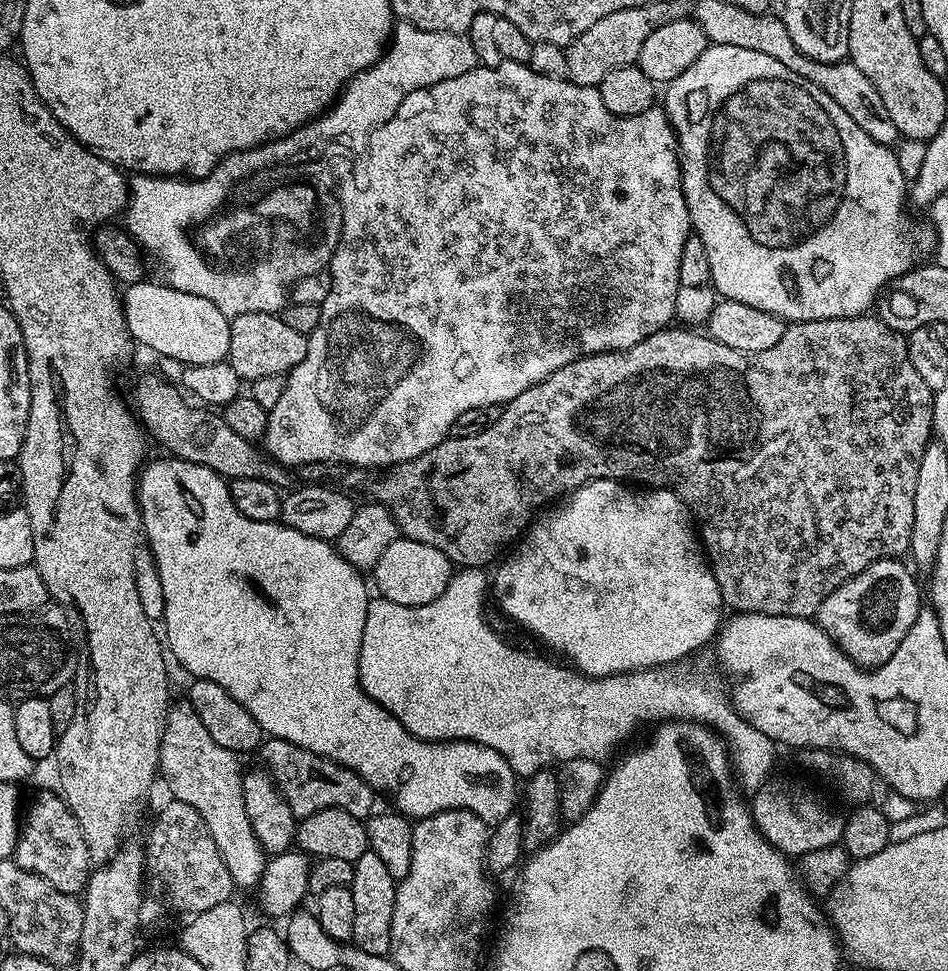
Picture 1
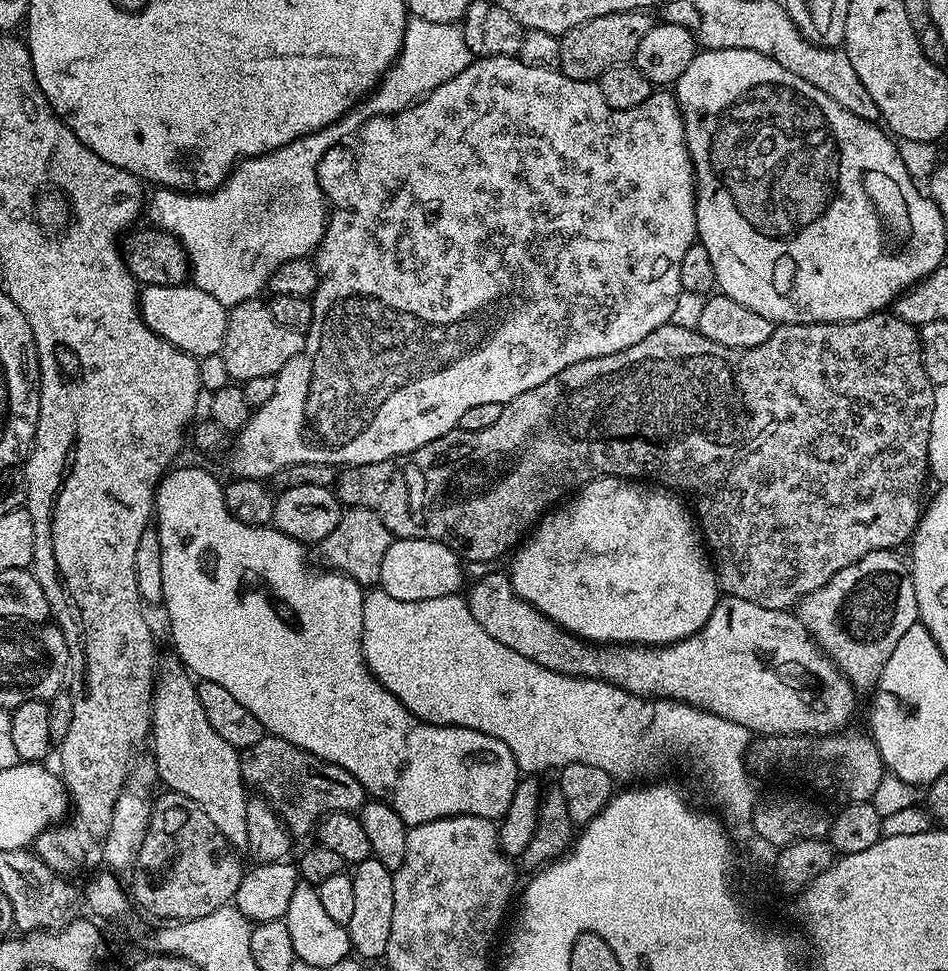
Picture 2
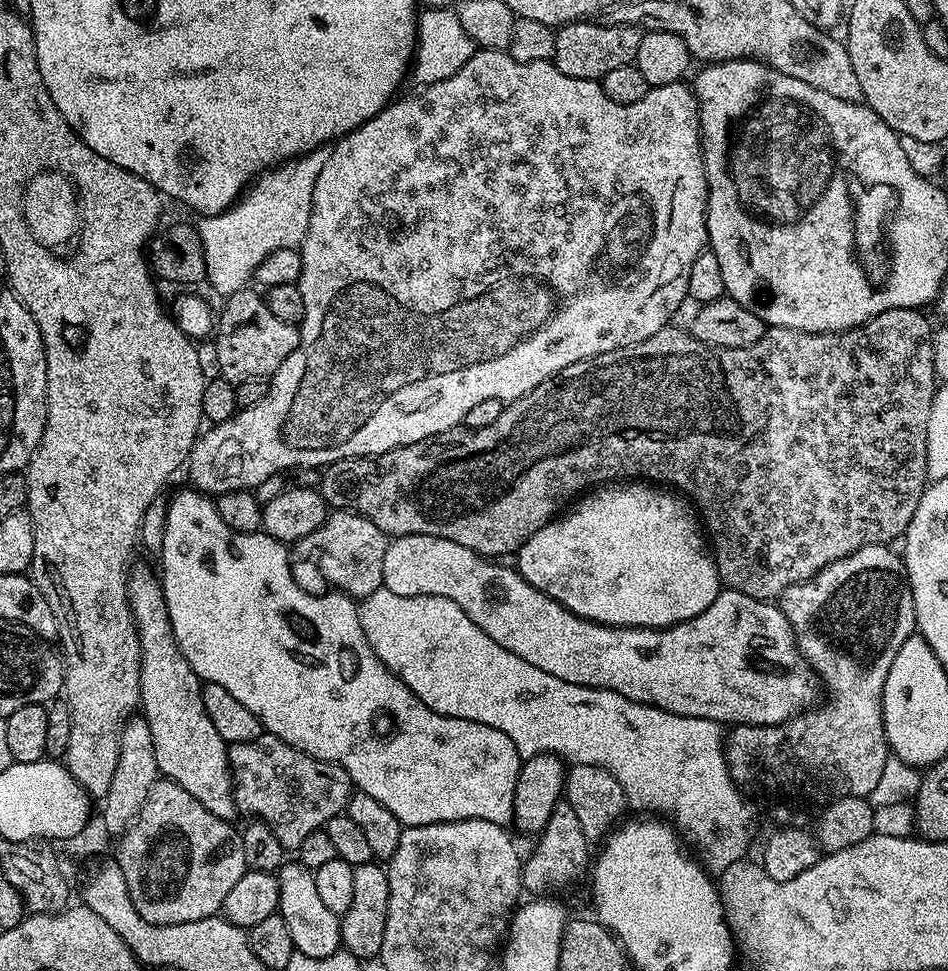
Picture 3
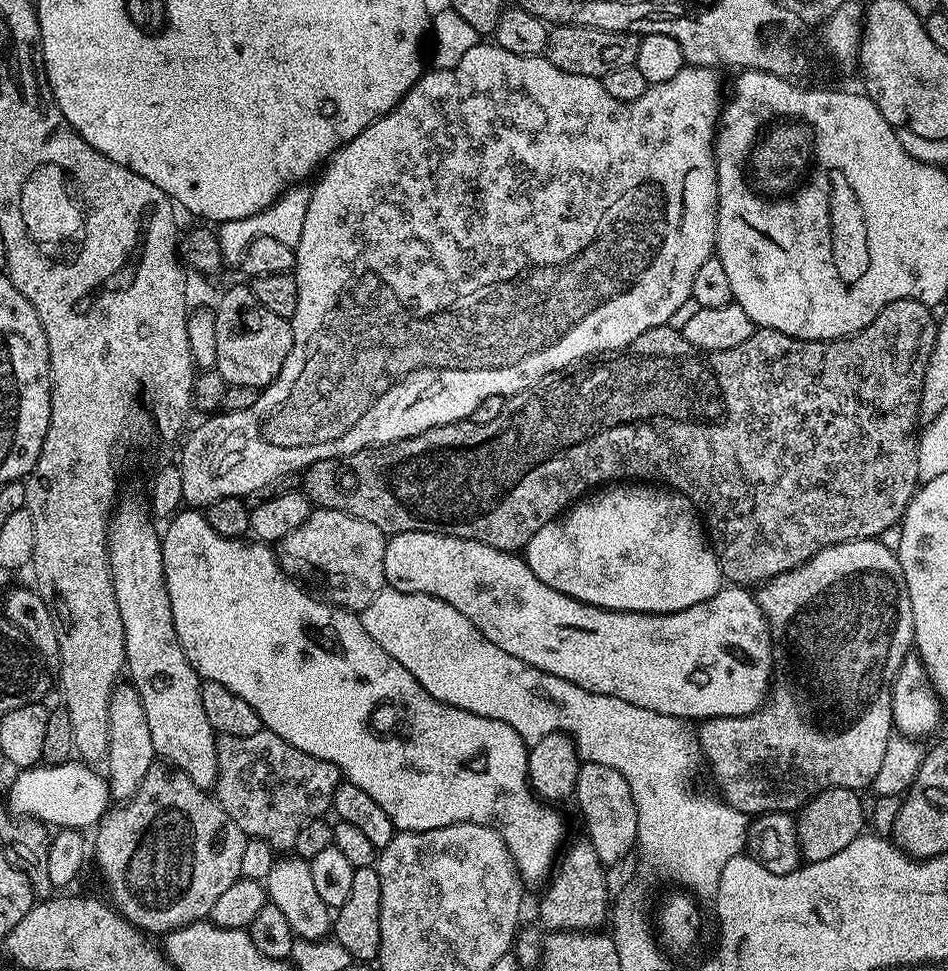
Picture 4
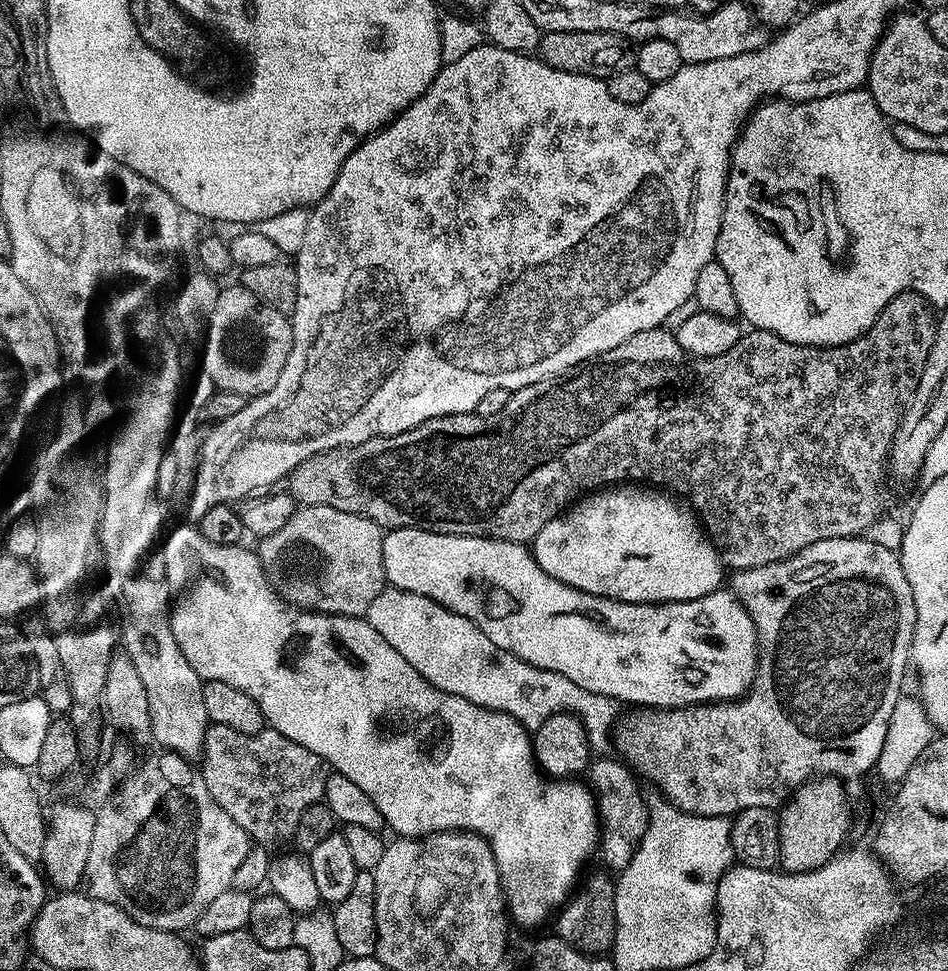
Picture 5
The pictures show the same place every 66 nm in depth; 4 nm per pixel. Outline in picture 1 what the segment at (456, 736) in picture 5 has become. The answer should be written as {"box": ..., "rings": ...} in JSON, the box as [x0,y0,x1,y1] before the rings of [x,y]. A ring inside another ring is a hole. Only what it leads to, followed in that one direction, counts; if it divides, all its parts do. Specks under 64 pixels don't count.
{"box":[136,459,518,826],"rings":[[[149,459],[141,467],[136,499],[140,502],[142,532],[146,537],[147,547],[151,548],[156,559],[158,578],[162,578],[162,594],[166,594],[162,632],[166,637],[166,648],[171,659],[176,659],[189,672],[189,677],[218,682],[218,686],[222,686],[222,690],[226,690],[226,694],[230,694],[234,702],[242,702],[242,706],[246,706],[250,714],[254,714],[254,722],[258,722],[258,726],[271,739],[294,742],[294,746],[302,746],[357,772],[372,787],[373,792],[381,797],[392,796],[391,807],[401,816],[423,818],[439,812],[449,812],[451,808],[464,808],[482,818],[485,824],[494,826],[502,818],[513,815],[515,808],[512,807],[515,804],[517,807],[518,804],[518,777],[510,762],[502,754],[498,754],[498,750],[490,750],[490,746],[482,746],[469,740],[420,740],[411,736],[406,726],[402,726],[402,722],[398,722],[398,718],[390,714],[390,710],[364,693],[364,687],[360,684],[360,647],[370,593],[360,577],[363,576],[361,569],[350,566],[350,562],[346,562],[346,558],[342,558],[342,554],[327,540],[302,534],[283,522],[254,522],[246,518],[246,514],[242,514],[230,498],[229,481],[214,470],[185,460],[164,459],[168,460]]]}

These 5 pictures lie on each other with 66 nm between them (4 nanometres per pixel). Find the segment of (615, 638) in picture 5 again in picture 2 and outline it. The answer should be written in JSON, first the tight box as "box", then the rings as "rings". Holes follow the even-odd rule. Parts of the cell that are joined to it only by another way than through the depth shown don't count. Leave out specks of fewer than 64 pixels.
{"box":[379,539,857,736],"rings":[[[393,539],[386,550],[386,558],[382,558],[382,574],[379,587],[390,598],[398,598],[402,602],[418,602],[426,598],[442,598],[459,593],[460,583],[464,580],[462,561],[454,550],[447,548],[440,540],[401,540]],[[507,575],[478,581],[466,599],[490,638],[518,650],[522,658],[530,658],[546,670],[605,680],[630,694],[680,700],[738,722],[750,734],[831,736],[845,731],[856,712],[857,693],[852,684],[816,645],[799,615],[788,610],[766,610],[766,606],[746,602],[746,598],[721,595],[704,627],[676,644],[597,646],[572,635],[527,604],[512,589]]]}

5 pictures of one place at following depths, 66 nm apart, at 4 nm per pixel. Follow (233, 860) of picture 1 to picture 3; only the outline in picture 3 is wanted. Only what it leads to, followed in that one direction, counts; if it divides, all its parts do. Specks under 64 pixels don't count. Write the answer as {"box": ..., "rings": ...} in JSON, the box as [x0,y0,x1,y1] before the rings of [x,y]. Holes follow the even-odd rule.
{"box":[128,568,238,822],"rings":[[[148,568],[131,569],[128,605],[136,623],[140,647],[140,708],[154,738],[154,758],[159,775],[173,780],[186,794],[194,794],[210,814],[229,822],[238,813],[232,793],[232,771],[228,765],[229,745],[214,730],[206,706],[202,706],[202,681],[194,674],[174,638],[161,577]]]}

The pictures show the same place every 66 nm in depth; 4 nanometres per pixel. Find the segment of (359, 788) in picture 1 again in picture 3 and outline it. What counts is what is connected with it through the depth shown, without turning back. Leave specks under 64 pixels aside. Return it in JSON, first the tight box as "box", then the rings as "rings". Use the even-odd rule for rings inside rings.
{"box":[228,735,354,850],"rings":[[[263,735],[254,738],[254,742],[242,742],[241,744],[234,744],[228,750],[228,765],[232,771],[232,793],[234,794],[234,802],[236,803],[237,813],[248,815],[248,818],[255,818],[260,820],[266,826],[270,826],[270,830],[274,834],[274,838],[278,838],[278,842],[282,842],[285,850],[298,850],[302,846],[302,842],[308,835],[321,831],[330,822],[330,818],[341,815],[347,809],[348,800],[351,798],[354,785],[350,774],[346,774],[346,770],[342,770],[342,766],[338,766],[334,762],[326,762],[314,758],[310,754],[306,754],[302,750],[298,750],[294,746],[290,746],[286,742],[282,742],[282,738],[277,736]]]}

